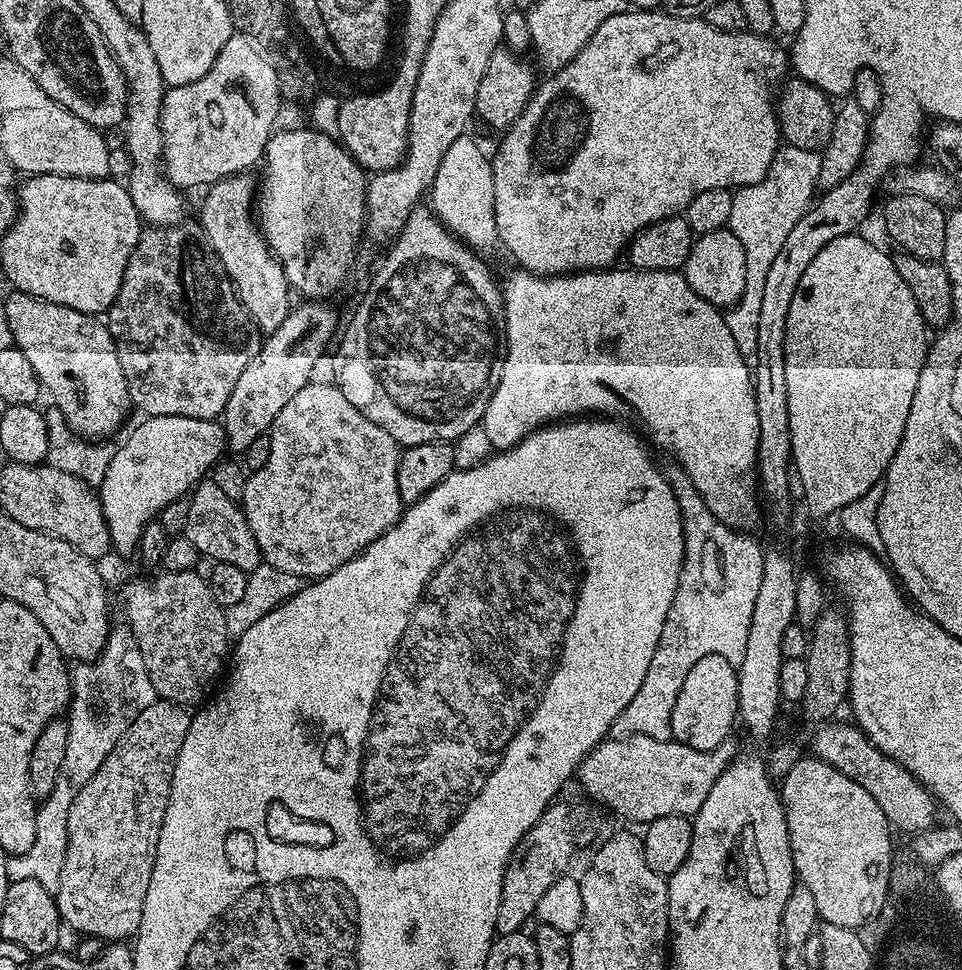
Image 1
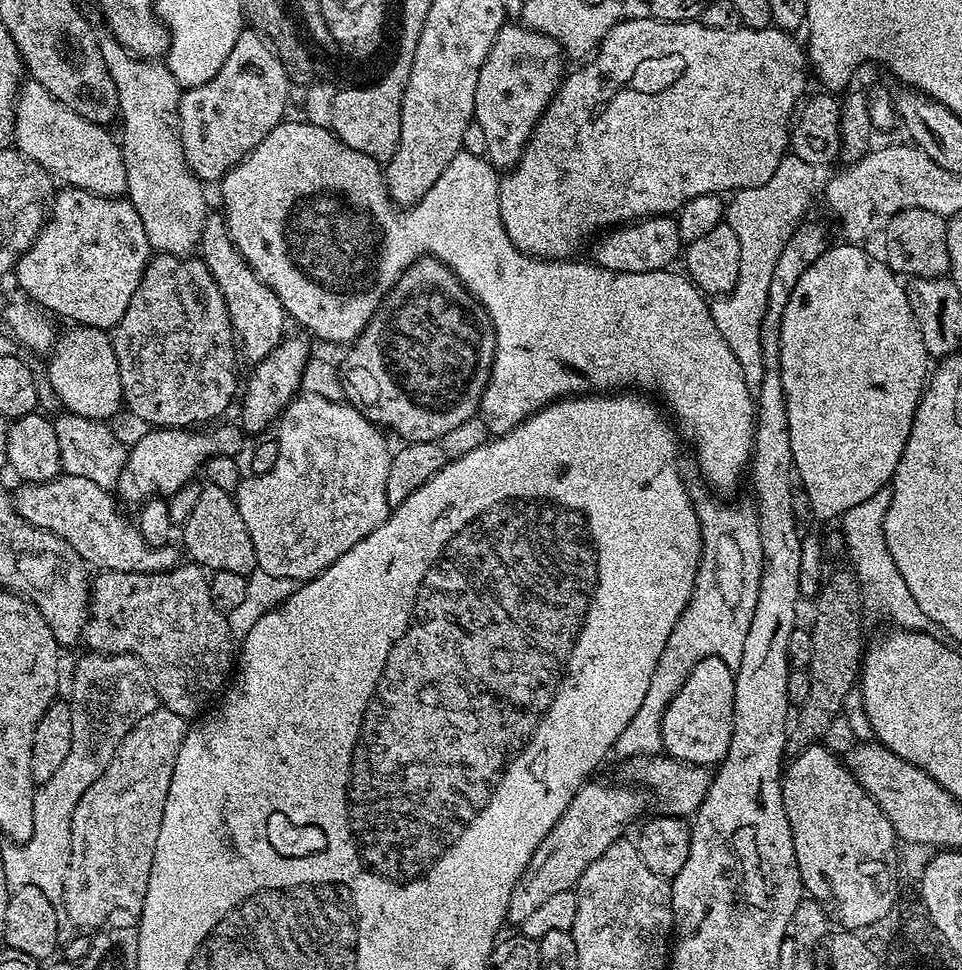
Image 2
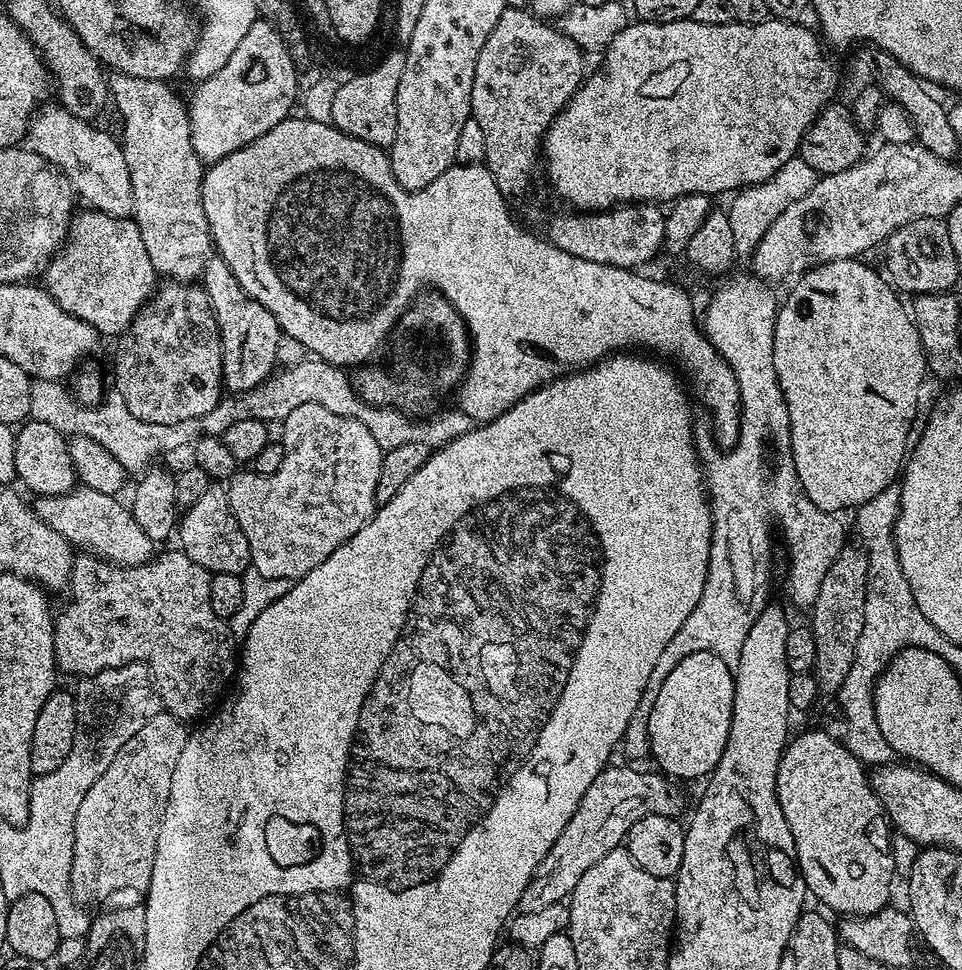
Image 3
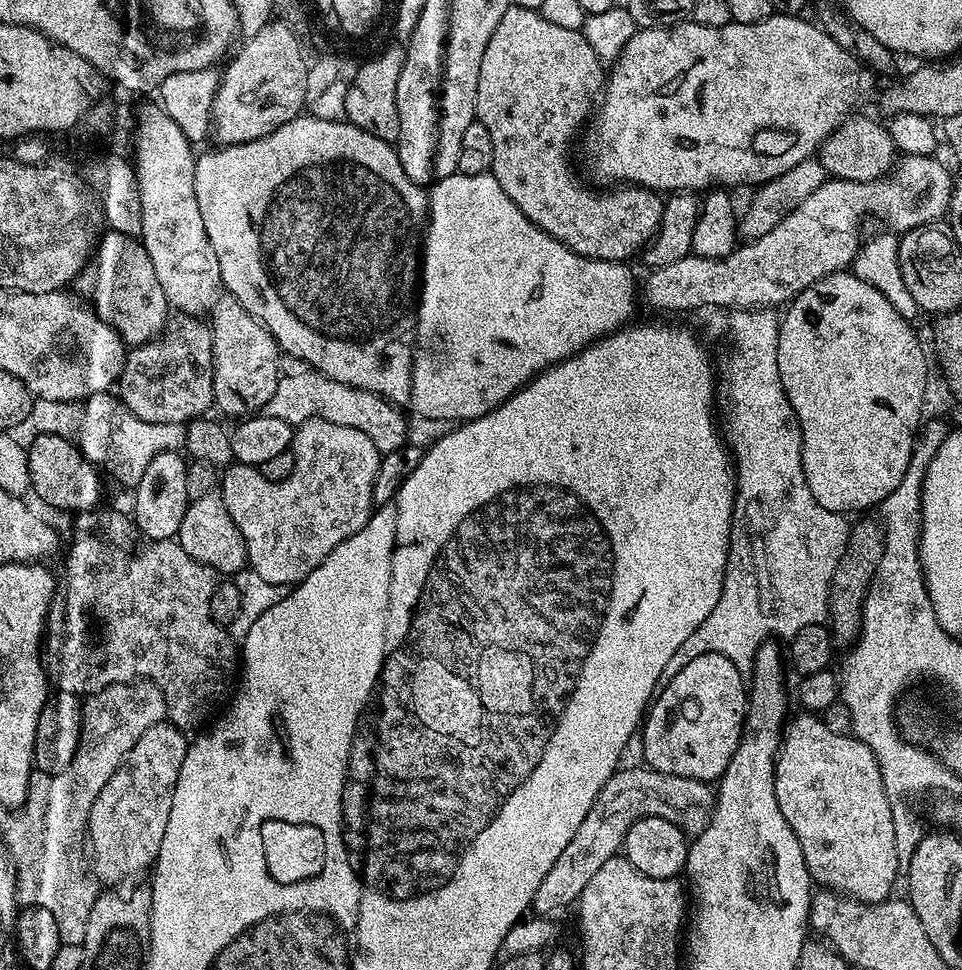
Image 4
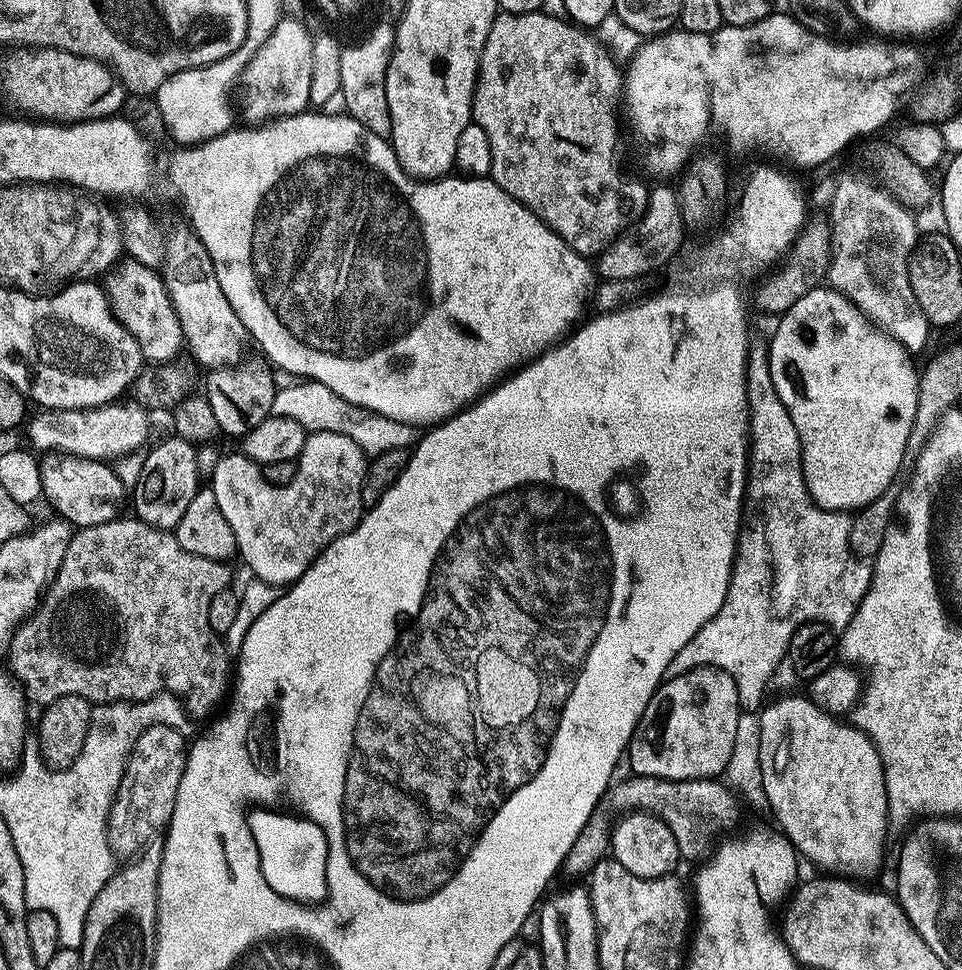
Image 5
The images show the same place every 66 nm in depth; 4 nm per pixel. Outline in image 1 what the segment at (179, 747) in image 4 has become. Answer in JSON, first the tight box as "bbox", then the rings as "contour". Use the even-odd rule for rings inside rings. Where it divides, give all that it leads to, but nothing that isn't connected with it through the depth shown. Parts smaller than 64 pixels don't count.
{"bbox":[54,699,192,942],"contour":[[[157,699],[155,704],[146,706],[146,710],[142,710],[142,714],[138,714],[138,718],[134,718],[134,722],[126,730],[126,734],[122,734],[122,738],[116,743],[114,750],[110,750],[110,754],[106,758],[106,762],[102,762],[98,774],[94,774],[94,778],[90,778],[90,782],[86,782],[86,786],[82,786],[78,798],[74,798],[74,802],[70,806],[70,818],[68,819],[66,862],[62,862],[60,889],[54,895],[56,897],[56,905],[60,911],[61,921],[81,937],[96,936],[101,942],[124,942],[129,938],[135,937],[136,933],[140,931],[142,906],[146,902],[146,894],[150,890],[150,874],[154,874],[158,838],[162,830],[162,822],[166,818],[166,806],[170,798],[174,766],[176,765],[178,754],[182,750],[182,742],[186,738],[191,721],[192,716],[187,707],[172,704],[169,700]]]}

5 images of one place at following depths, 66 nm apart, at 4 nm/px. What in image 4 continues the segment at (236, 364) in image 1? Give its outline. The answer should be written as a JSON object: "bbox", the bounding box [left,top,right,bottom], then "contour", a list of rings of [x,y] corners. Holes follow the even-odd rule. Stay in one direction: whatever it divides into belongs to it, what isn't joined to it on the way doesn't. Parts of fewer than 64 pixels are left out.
{"bbox":[118,315,214,425],"contour":[[[177,315],[175,318],[169,319],[162,335],[150,341],[149,344],[137,344],[124,357],[124,372],[120,375],[118,381],[118,396],[123,401],[125,407],[132,411],[142,422],[150,423],[182,423],[187,425],[189,421],[196,417],[203,417],[214,404],[214,368],[212,366],[212,332],[209,325],[203,319],[195,316]]]}

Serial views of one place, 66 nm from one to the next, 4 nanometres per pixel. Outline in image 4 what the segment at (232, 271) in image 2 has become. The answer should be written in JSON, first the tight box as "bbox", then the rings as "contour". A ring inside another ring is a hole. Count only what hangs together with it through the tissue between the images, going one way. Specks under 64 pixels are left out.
{"bbox":[210,294,282,418],"contour":[[[227,294],[216,300],[216,307],[210,313],[210,329],[215,407],[235,418],[257,415],[273,397],[282,375],[282,353],[276,339],[234,297]]]}

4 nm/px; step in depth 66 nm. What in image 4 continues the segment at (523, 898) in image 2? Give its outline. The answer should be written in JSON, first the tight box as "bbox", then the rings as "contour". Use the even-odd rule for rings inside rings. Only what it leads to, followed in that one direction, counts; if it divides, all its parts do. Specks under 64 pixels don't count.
{"bbox":[531,768,714,916],"contour":[[[620,768],[612,773],[606,785],[602,786],[590,810],[578,829],[574,838],[566,844],[558,861],[554,862],[541,885],[535,890],[531,907],[537,915],[548,916],[564,906],[579,901],[581,892],[603,863],[617,855],[623,847],[624,838],[630,826],[644,816],[665,818],[668,822],[685,830],[690,836],[700,833],[708,825],[714,803],[713,789],[705,782],[696,779],[678,778],[648,769]]]}

